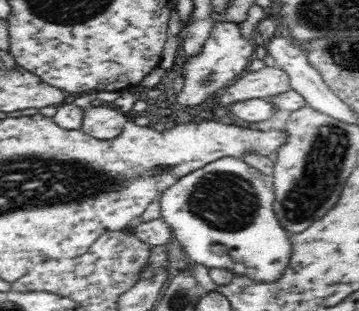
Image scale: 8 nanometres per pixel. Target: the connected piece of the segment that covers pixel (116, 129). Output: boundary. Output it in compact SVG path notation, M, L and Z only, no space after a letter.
M90 105L83 109L81 130L98 140L110 141L122 133L126 122L126 114L118 109Z

